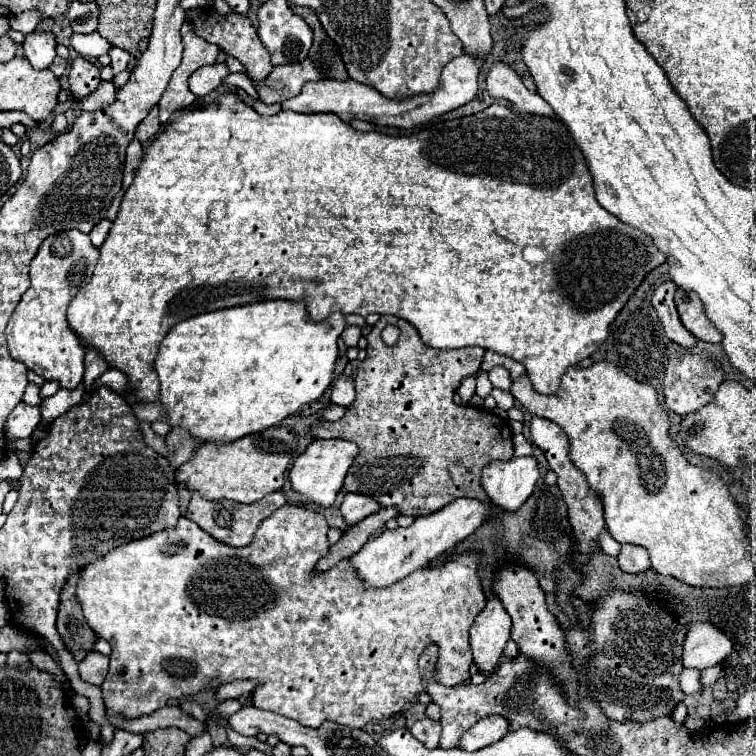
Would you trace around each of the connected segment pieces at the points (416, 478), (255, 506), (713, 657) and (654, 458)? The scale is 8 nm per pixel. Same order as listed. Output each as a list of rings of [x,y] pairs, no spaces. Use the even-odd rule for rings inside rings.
[[[383,315],[367,335],[367,359],[359,363],[355,375],[357,399],[347,407],[345,415],[339,421],[319,421],[309,429],[313,439],[323,437],[343,437],[357,443],[359,455],[349,467],[343,491],[361,493],[375,499],[381,507],[395,507],[399,515],[427,515],[457,497],[477,497],[481,501],[489,499],[481,487],[481,469],[495,459],[513,457],[513,433],[507,419],[501,419],[489,409],[477,409],[471,405],[457,405],[453,395],[461,381],[467,375],[479,371],[483,361],[481,347],[463,347],[463,349],[433,349],[427,347],[417,329],[393,315]],[[387,325],[399,327],[401,335],[395,345],[385,345],[381,331]]]
[[[281,491],[265,495],[261,501],[255,501],[255,503],[249,503],[249,505],[247,503],[235,503],[235,501],[229,501],[229,499],[209,501],[209,499],[203,499],[199,493],[193,493],[193,497],[189,501],[189,507],[185,511],[185,517],[195,521],[203,531],[207,531],[217,541],[221,541],[225,545],[231,545],[231,547],[243,547],[251,541],[259,521],[269,517],[273,511],[277,511],[285,503],[287,503],[287,497]]]
[[[709,621],[689,625],[687,639],[683,645],[683,667],[707,669],[715,667],[729,657],[733,651],[733,643],[717,625],[709,625]]]
[[[603,361],[587,369],[573,367],[561,379],[561,389],[555,395],[543,395],[533,389],[527,375],[513,383],[511,395],[533,415],[557,423],[569,437],[569,459],[585,475],[589,491],[595,493],[605,509],[605,525],[613,539],[631,545],[641,545],[651,555],[651,569],[661,575],[675,577],[693,587],[735,587],[745,585],[753,573],[749,541],[743,531],[743,521],[735,499],[723,479],[715,473],[699,469],[681,455],[669,435],[667,411],[659,405],[659,395],[651,385],[639,383],[621,373],[615,365]]]

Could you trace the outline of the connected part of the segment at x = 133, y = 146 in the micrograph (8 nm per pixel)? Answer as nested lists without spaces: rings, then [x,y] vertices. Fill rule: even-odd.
[[[133,139],[133,141],[129,143],[129,147],[127,147],[127,163],[125,163],[123,189],[127,189],[127,187],[133,183],[135,173],[137,173],[141,161],[143,161],[143,147],[141,147],[141,143],[139,143],[137,139]]]

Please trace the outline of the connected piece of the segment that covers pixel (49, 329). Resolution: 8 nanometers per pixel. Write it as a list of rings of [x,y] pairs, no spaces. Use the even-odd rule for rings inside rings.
[[[61,231],[49,235],[31,261],[31,287],[23,293],[11,321],[7,325],[7,345],[11,357],[25,363],[47,381],[59,381],[65,389],[75,389],[83,379],[85,345],[83,339],[67,323],[69,301],[77,295],[97,265],[99,249],[91,245],[89,235],[81,231]]]

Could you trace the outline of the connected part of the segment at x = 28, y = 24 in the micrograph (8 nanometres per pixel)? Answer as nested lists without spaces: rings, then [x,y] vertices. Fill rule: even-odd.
[[[25,11],[25,13],[19,13],[19,15],[11,15],[9,17],[9,25],[11,29],[15,31],[21,31],[21,33],[33,33],[35,27],[39,23],[39,13],[37,11]]]

